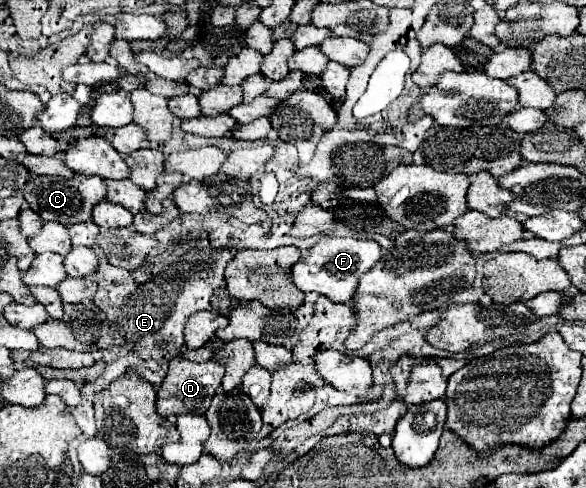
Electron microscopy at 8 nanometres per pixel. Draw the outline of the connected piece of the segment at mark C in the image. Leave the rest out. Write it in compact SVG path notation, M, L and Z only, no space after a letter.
M76 175L72 179L62 179L62 177L32 177L26 183L26 189L22 189L24 199L30 203L30 209L36 211L44 221L58 221L62 225L72 225L72 223L82 223L92 219L92 209L100 201L106 201L106 183L102 177L82 177Z

